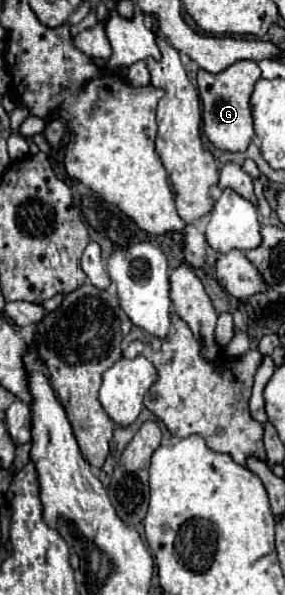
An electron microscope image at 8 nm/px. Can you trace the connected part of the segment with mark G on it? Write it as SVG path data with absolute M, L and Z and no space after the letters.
M238 60L236 64L230 64L226 70L218 74L198 70L196 82L202 100L204 132L216 148L230 152L244 152L252 142L254 128L250 112L250 94L258 78L260 78L260 68L254 60Z

